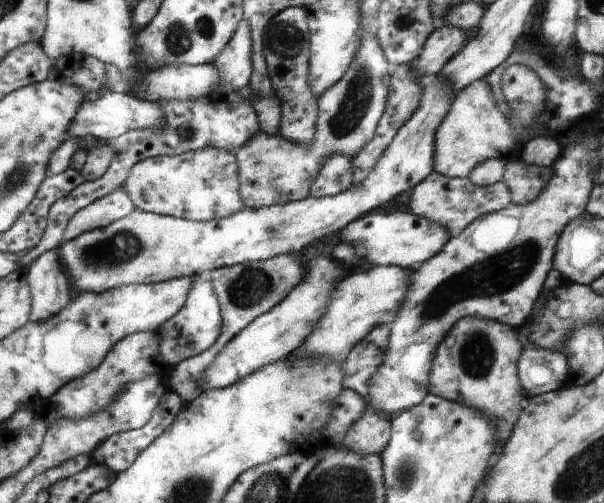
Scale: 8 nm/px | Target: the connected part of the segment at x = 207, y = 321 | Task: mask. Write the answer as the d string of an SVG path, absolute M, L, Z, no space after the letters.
M210 272L193 276L193 291L190 293L188 304L172 320L167 321L163 328L157 330L161 337L162 361L165 366L172 369L183 361L207 351L219 339L222 324L223 312L220 309L220 298L213 289Z

